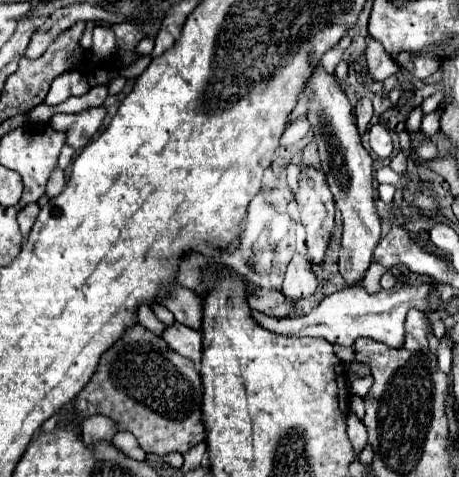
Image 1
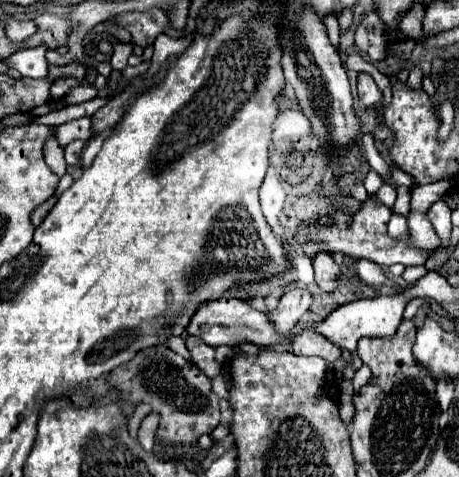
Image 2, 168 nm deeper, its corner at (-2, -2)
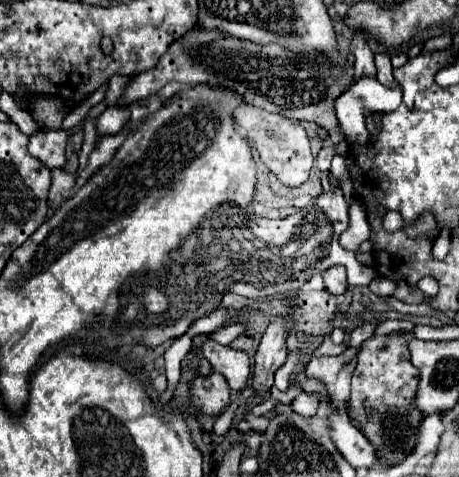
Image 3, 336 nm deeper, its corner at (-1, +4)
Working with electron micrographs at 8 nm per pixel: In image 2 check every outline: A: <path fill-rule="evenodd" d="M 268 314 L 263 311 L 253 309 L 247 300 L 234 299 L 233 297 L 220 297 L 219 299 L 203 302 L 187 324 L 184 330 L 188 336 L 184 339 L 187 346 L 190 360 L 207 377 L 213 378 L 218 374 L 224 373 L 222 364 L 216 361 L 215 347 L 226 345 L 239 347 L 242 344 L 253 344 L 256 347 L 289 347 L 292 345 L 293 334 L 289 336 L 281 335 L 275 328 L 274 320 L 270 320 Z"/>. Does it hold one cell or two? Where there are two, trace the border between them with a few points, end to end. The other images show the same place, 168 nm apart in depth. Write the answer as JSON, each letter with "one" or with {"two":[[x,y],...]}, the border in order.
{"A":{"two":[[188,335],[198,336],[214,347]]}}

